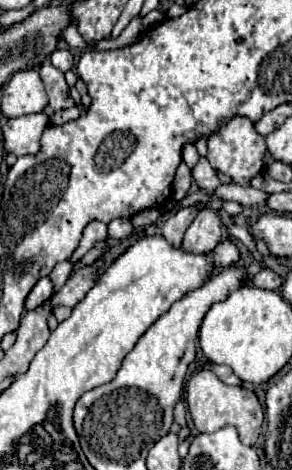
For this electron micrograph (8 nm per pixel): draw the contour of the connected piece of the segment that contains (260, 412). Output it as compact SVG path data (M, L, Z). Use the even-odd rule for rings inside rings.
M204 369L196 373L188 385L186 385L186 403L194 421L194 427L200 433L214 433L226 425L232 425L238 429L240 441L244 445L254 445L258 441L262 423L264 423L264 409L254 395L254 391L248 391L244 387L230 387L222 383L210 369Z

